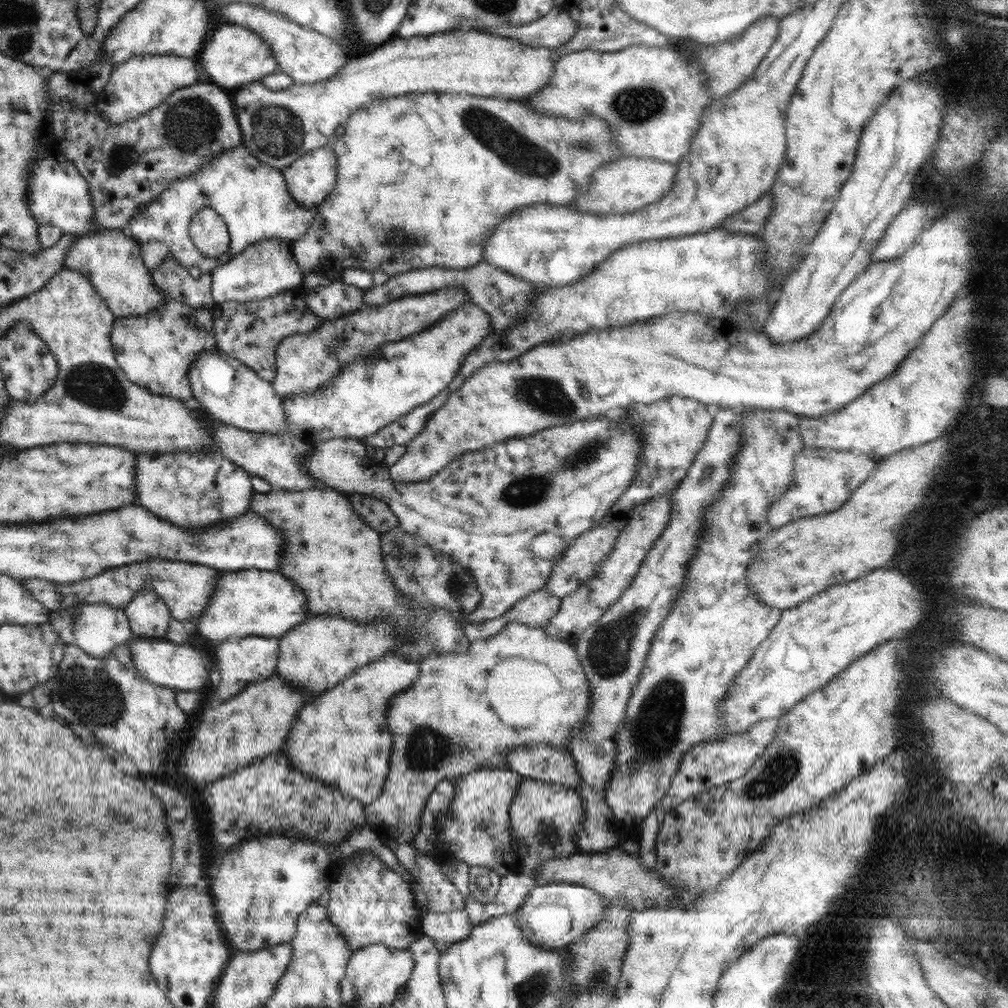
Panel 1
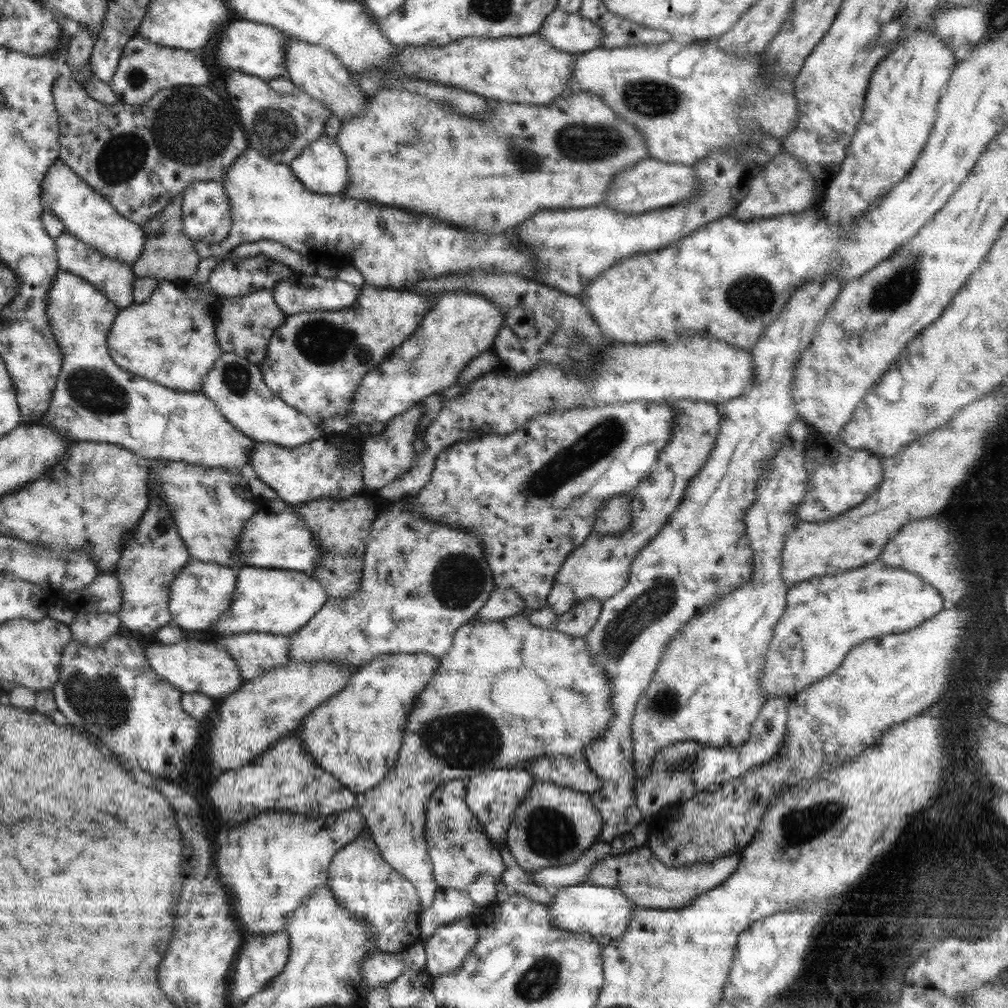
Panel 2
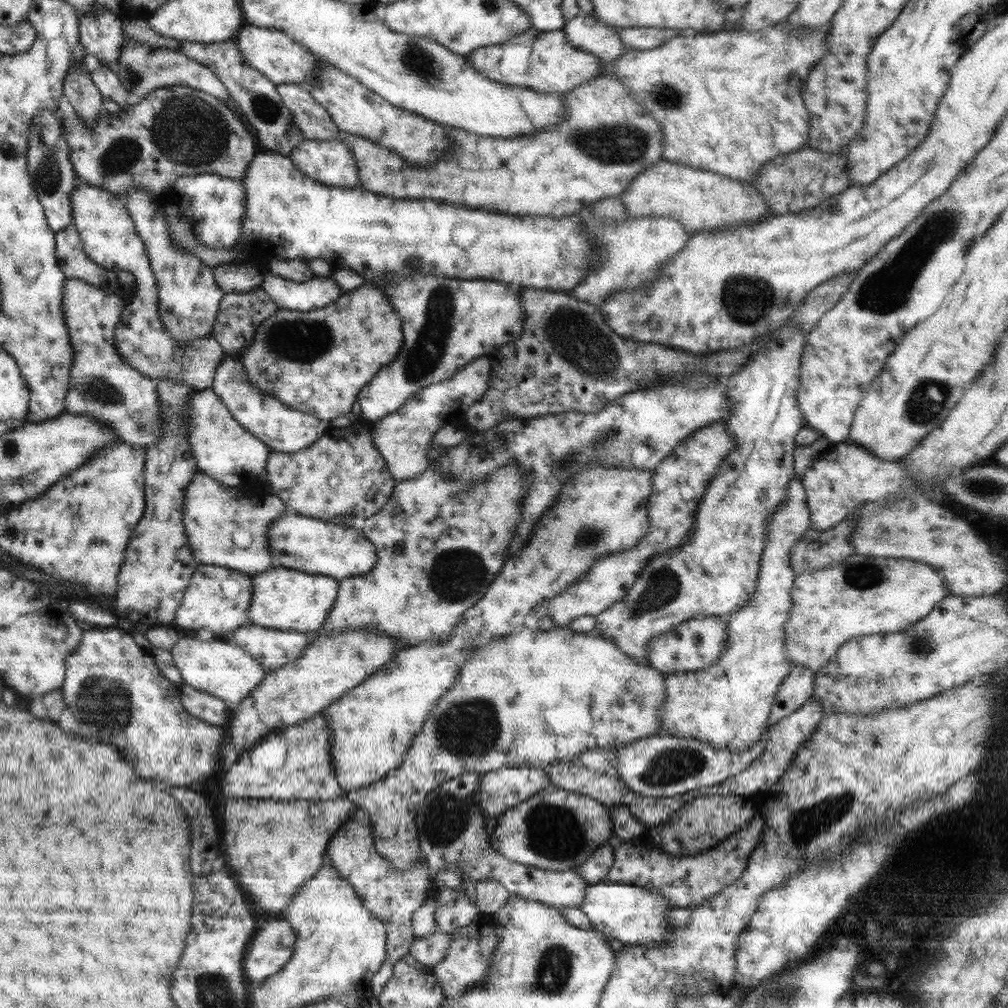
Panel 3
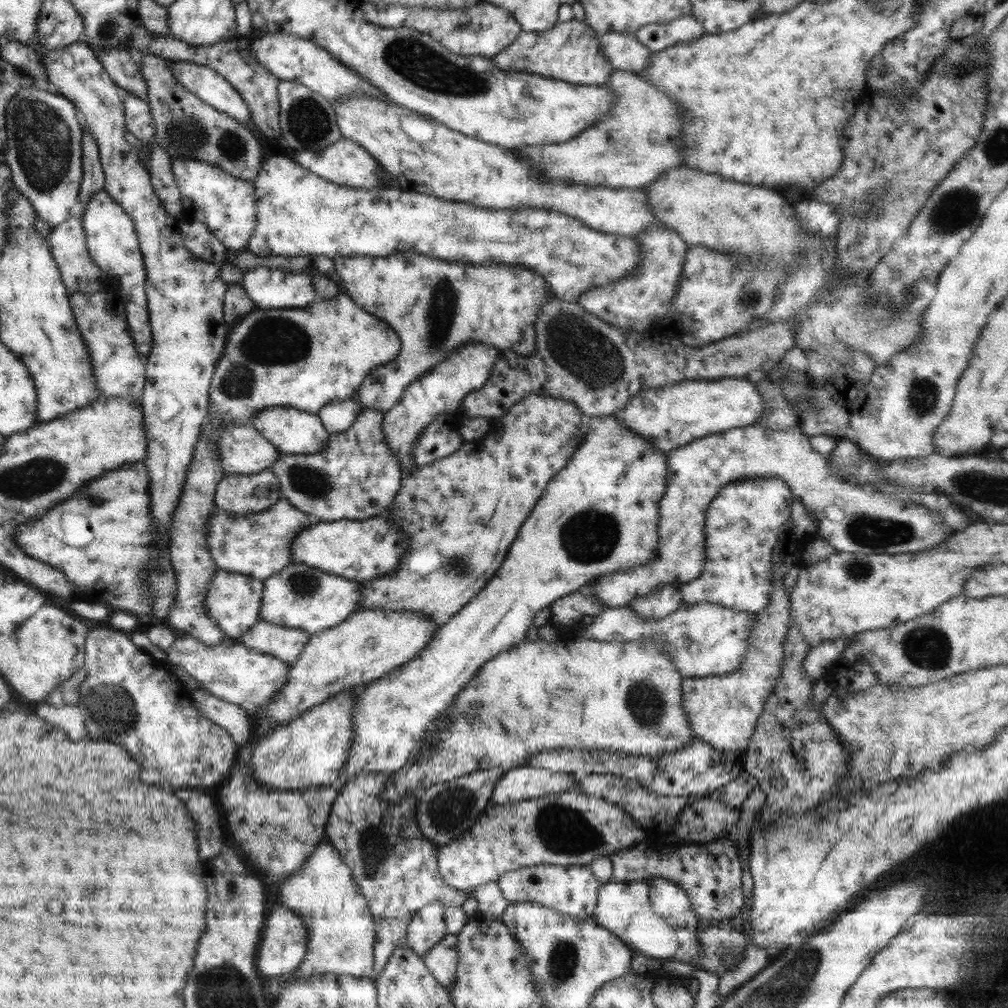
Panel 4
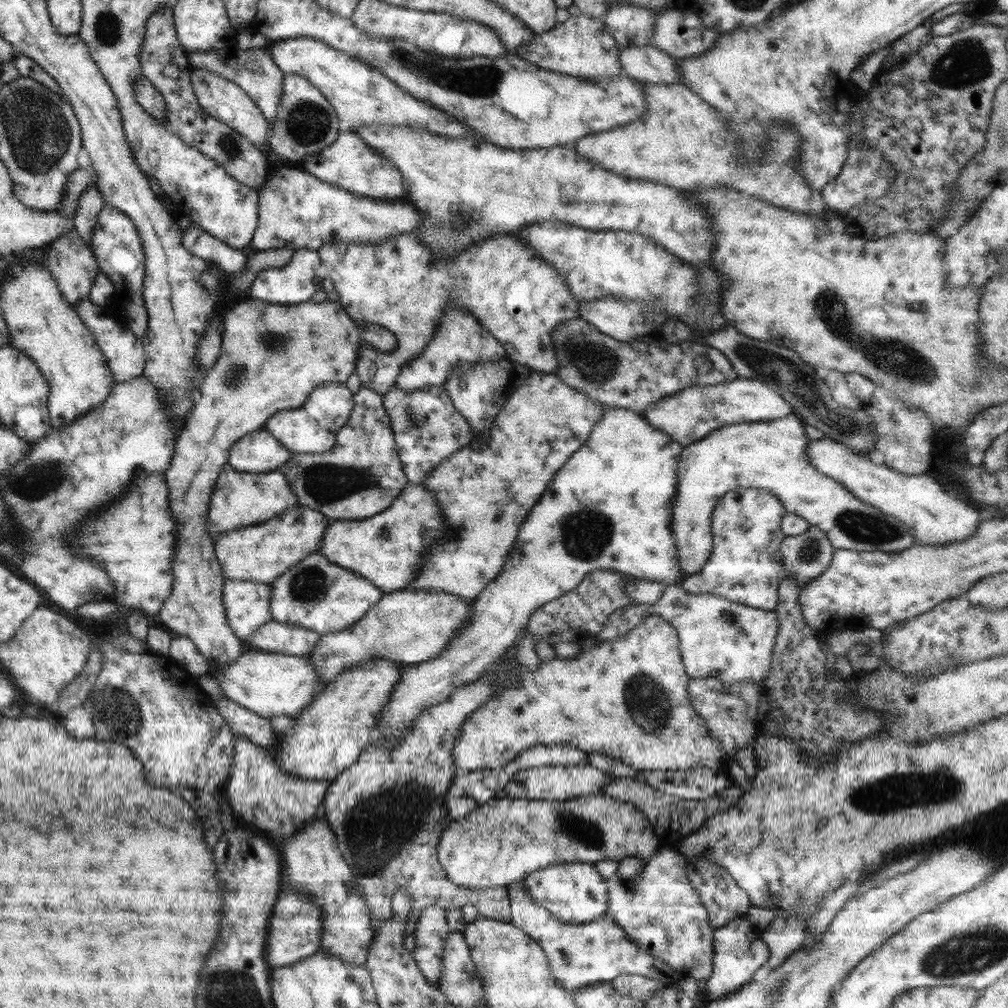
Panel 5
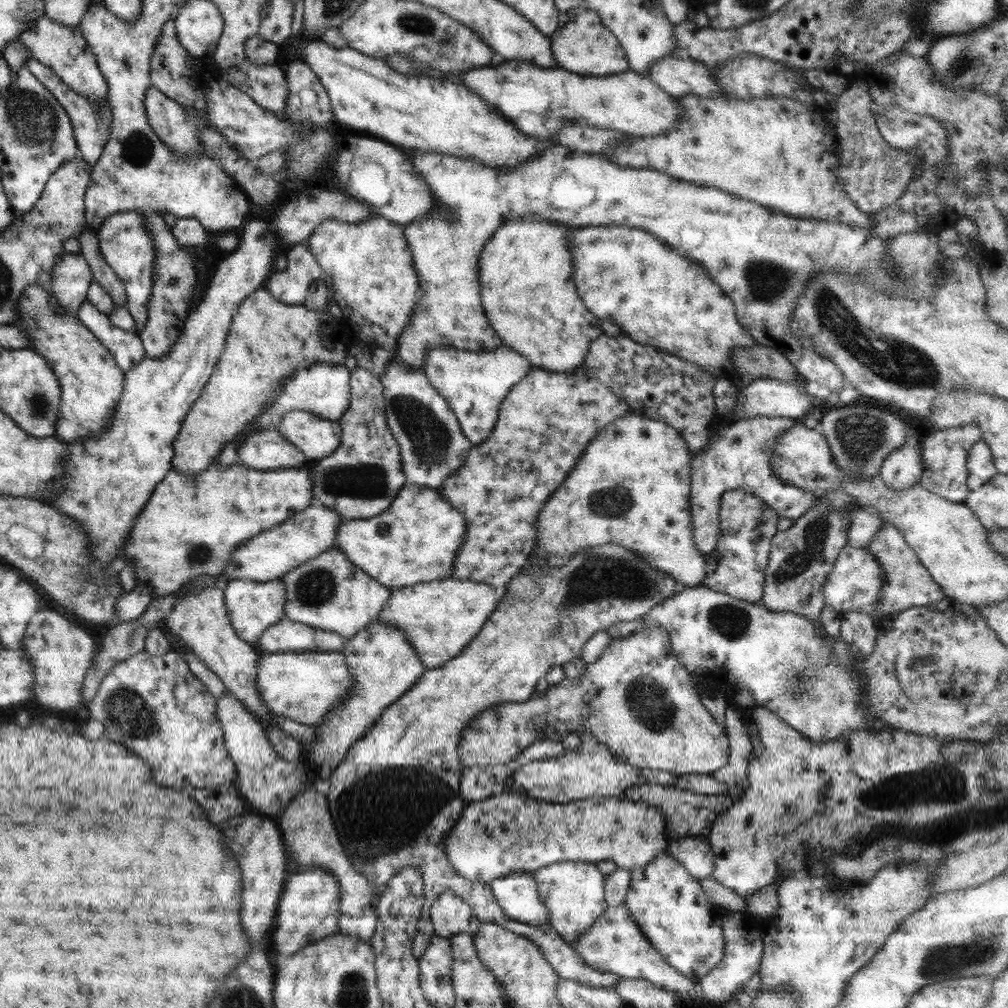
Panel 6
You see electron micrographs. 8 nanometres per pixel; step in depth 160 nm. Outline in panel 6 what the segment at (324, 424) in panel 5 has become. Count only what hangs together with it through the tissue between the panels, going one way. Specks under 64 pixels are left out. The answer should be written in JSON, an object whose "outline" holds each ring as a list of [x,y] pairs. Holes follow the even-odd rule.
{"outline":[[[319,361],[299,365],[293,374],[285,375],[284,379],[280,380],[280,385],[274,390],[274,397],[270,407],[264,413],[261,413],[254,420],[254,423],[250,424],[248,429],[243,429],[240,435],[229,439],[220,448],[213,463],[218,468],[228,468],[230,464],[238,462],[240,446],[246,439],[246,436],[257,431],[275,429],[280,416],[290,410],[301,410],[325,420],[336,421],[345,412],[346,406],[349,404],[349,377],[349,372],[344,366],[337,366],[333,363],[322,363]]]}

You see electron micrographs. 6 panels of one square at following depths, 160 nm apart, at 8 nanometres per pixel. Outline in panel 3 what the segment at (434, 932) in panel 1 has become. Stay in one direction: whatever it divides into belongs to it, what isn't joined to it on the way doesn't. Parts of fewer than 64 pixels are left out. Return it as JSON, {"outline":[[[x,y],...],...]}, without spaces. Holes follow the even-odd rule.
{"outline":[[[471,921],[467,926],[452,932],[447,954],[433,968],[441,990],[446,998],[457,998],[460,994],[480,984],[484,976],[488,976],[488,968],[492,954],[498,943],[498,936],[490,922]]]}

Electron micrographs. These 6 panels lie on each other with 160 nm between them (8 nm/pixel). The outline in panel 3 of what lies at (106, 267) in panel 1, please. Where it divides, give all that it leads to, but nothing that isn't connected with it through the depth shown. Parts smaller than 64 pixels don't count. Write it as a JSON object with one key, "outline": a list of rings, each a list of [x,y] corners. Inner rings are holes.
{"outline":[[[73,226],[54,232],[54,253],[61,272],[67,278],[78,278],[95,288],[114,294],[119,285],[116,270],[97,266],[82,251],[82,242]]]}

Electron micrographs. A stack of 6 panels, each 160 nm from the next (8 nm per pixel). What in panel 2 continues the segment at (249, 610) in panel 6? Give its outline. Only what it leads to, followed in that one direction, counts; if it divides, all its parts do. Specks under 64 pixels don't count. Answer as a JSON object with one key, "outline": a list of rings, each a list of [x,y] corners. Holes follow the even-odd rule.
{"outline":[[[189,557],[185,566],[176,574],[169,585],[167,601],[170,614],[169,624],[183,630],[205,630],[216,628],[217,619],[228,609],[230,597],[235,589],[234,569],[209,562],[200,562]]]}

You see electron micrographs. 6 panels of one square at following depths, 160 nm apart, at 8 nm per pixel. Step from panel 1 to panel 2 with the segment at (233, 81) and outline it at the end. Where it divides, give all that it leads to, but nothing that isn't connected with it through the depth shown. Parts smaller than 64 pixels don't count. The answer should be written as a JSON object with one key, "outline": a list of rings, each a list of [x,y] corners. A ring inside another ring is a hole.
{"outline":[[[234,17],[226,25],[223,38],[217,44],[215,64],[223,67],[224,74],[235,70],[239,74],[249,74],[265,82],[278,77],[286,78],[283,40],[284,36],[272,26]]]}

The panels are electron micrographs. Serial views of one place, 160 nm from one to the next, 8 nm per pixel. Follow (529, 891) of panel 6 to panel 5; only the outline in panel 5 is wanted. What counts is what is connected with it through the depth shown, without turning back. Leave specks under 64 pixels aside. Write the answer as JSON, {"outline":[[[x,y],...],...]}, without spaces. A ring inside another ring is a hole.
{"outline":[[[520,881],[506,886],[509,903],[509,923],[521,932],[528,934],[545,953],[549,972],[567,993],[594,982],[610,981],[617,975],[639,975],[653,978],[665,984],[674,986],[681,974],[668,964],[653,958],[647,951],[641,950],[614,920],[603,913],[593,922],[582,924],[562,923],[554,914],[541,908],[524,889]]]}

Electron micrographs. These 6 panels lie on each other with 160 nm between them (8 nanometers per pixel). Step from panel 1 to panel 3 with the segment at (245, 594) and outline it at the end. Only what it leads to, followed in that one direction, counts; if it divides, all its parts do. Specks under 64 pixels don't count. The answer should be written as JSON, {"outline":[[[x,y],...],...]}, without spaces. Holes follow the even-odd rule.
{"outline":[[[273,565],[266,572],[258,572],[249,576],[251,599],[247,609],[248,622],[277,630],[292,630],[312,638],[324,625],[337,593],[334,578],[309,574],[299,570]]]}

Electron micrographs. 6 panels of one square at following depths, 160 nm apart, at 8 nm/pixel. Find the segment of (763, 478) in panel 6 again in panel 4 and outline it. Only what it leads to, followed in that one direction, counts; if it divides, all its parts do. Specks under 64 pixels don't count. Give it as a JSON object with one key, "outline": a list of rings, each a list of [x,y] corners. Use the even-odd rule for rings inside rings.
{"outline":[[[755,423],[744,426],[737,427],[735,429],[727,429],[718,433],[708,434],[701,438],[693,439],[691,442],[684,444],[683,446],[678,446],[677,449],[670,450],[668,453],[665,453],[666,456],[666,465],[668,466],[666,472],[666,486],[664,486],[663,496],[659,499],[658,502],[658,520],[657,520],[657,547],[655,548],[655,557],[653,561],[649,561],[645,566],[637,566],[633,569],[623,569],[616,570],[616,572],[610,572],[609,574],[601,574],[596,576],[594,580],[591,580],[591,586],[593,586],[593,596],[595,599],[599,599],[602,602],[602,605],[607,608],[617,608],[617,607],[627,607],[633,599],[637,597],[645,597],[655,591],[657,587],[661,584],[669,584],[670,582],[687,582],[692,578],[695,578],[703,567],[703,524],[705,518],[705,511],[708,509],[709,503],[716,497],[717,491],[736,480],[741,480],[742,478],[778,478],[785,482],[786,486],[789,487],[792,498],[799,500],[804,506],[806,512],[812,512],[814,518],[817,520],[817,534],[819,537],[829,544],[829,547],[833,547],[835,551],[838,552],[849,552],[849,553],[862,553],[862,554],[905,554],[909,552],[921,552],[921,550],[931,550],[939,544],[943,544],[949,536],[955,534],[955,529],[943,525],[941,521],[928,509],[916,502],[910,502],[908,498],[889,498],[888,496],[883,496],[879,492],[869,489],[868,487],[859,487],[853,482],[844,481],[841,477],[834,475],[832,470],[826,465],[826,456],[822,454],[817,454],[817,451],[812,449],[812,446],[809,444],[808,437],[806,437],[800,430],[798,425],[793,426],[792,429],[786,431],[774,431],[771,429],[766,429],[765,427],[760,427]]]}

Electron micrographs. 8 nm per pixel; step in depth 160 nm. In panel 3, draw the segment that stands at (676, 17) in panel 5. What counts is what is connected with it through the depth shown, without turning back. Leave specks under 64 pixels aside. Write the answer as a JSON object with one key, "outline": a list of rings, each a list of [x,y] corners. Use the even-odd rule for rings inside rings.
{"outline":[[[657,27],[617,28],[617,32],[621,44],[626,49],[638,49],[639,51],[660,48],[667,40],[682,33],[672,28]]]}

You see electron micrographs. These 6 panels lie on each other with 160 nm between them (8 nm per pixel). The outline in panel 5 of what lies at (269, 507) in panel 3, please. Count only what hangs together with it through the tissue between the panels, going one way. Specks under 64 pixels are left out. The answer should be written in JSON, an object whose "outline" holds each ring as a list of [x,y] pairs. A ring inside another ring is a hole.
{"outline":[[[297,504],[269,521],[221,533],[219,539],[215,539],[214,556],[222,578],[269,585],[290,566],[297,565],[309,554],[317,552],[321,545],[321,535],[328,524],[329,521],[320,512]]]}

